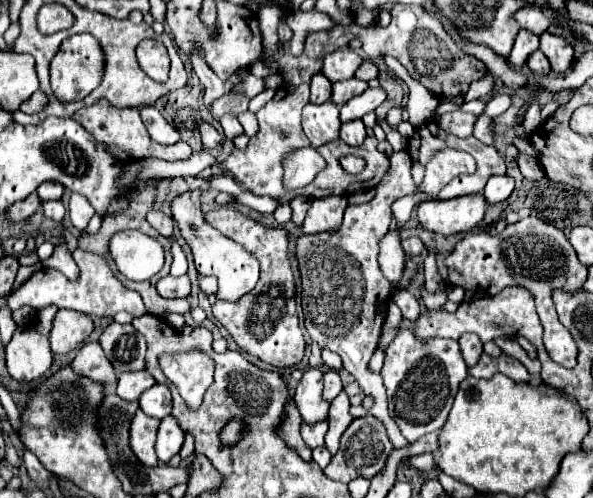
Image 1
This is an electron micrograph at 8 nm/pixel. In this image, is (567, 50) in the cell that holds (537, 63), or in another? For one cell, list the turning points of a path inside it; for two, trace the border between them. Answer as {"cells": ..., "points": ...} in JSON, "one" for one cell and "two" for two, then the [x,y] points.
{"cells":"two","points":[[539,49],[549,59],[552,68],[552,73]]}

